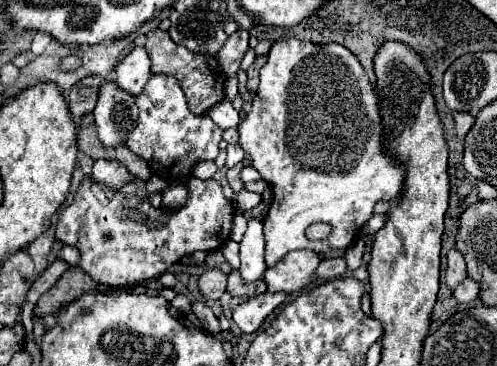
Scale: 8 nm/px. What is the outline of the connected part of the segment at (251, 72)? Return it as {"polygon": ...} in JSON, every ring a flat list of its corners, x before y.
{"polygon":[[258,55,256,57,256,61,248,67,248,85,246,85,246,89,250,91,250,93,256,93,256,89,258,89,258,75,260,75,260,69,262,69,262,65,266,63,266,57,264,55]]}

